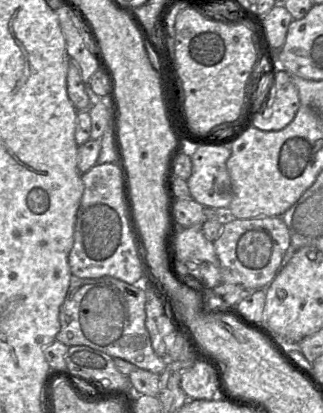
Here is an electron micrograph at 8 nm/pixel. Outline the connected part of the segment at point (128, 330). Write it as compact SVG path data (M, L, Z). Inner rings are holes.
M72 275L67 294L59 310L60 329L56 340L69 347L89 346L160 375L168 359L157 355L152 347L145 325L145 302L146 291L141 278L134 284L129 284L110 276L79 278Z

